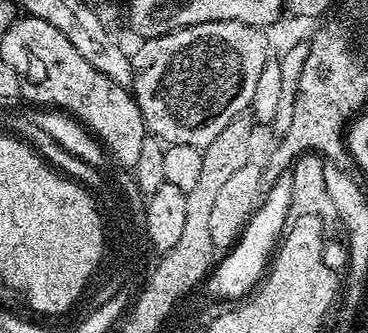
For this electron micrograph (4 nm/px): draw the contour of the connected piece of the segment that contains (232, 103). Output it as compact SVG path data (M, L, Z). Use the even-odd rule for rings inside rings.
M219 20L179 28L177 32L144 40L141 48L131 53L130 91L140 108L145 129L165 145L185 144L202 150L214 142L214 138L218 138L218 134L230 126L235 116L247 113L252 107L254 89L262 75L262 66L266 66L270 59L268 40L264 36L267 35L261 29L251 28L237 20Z

